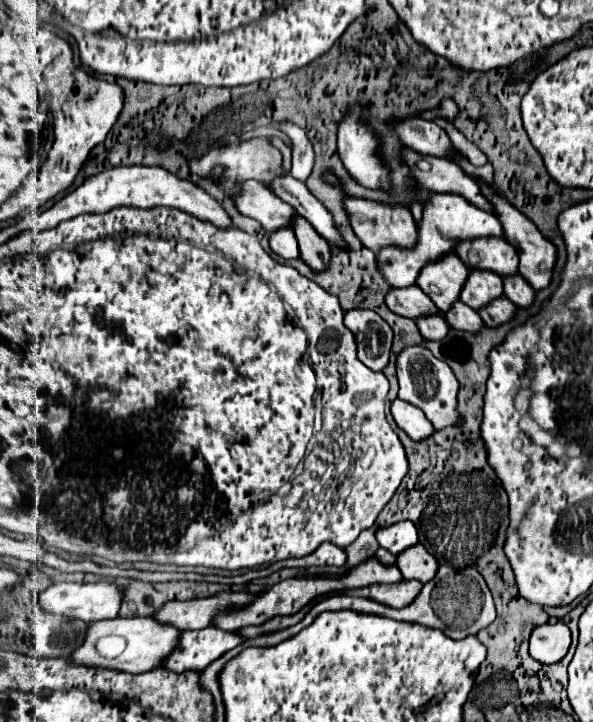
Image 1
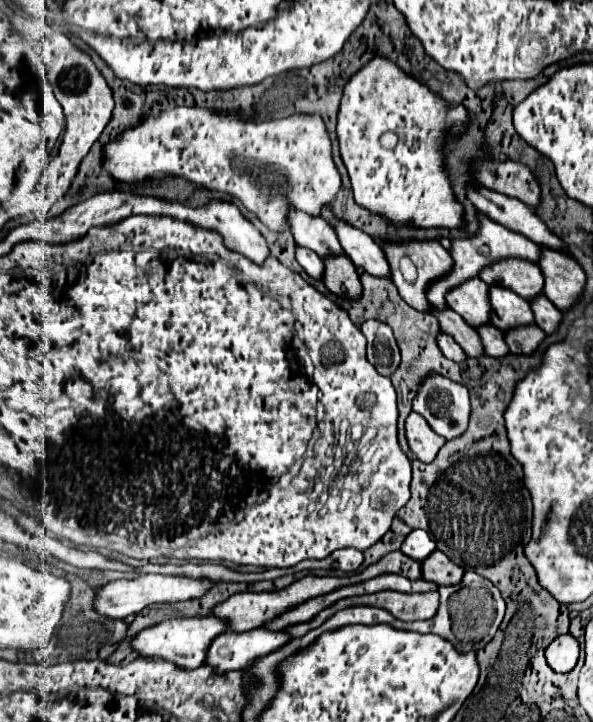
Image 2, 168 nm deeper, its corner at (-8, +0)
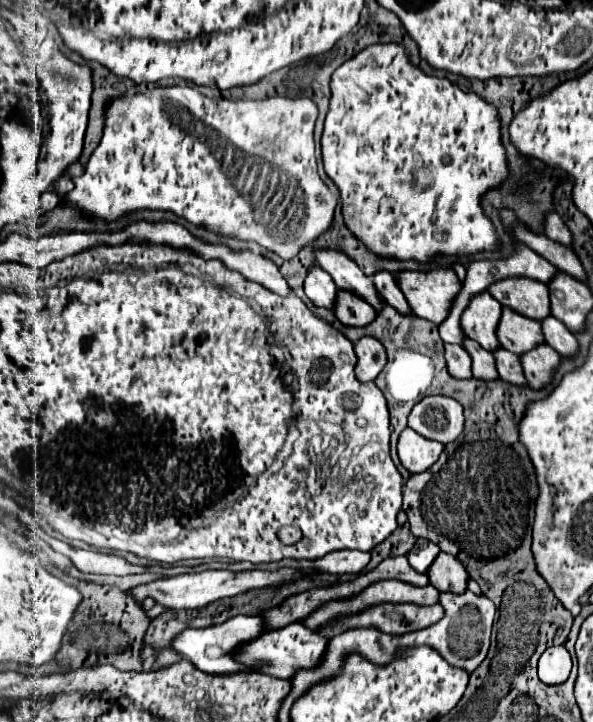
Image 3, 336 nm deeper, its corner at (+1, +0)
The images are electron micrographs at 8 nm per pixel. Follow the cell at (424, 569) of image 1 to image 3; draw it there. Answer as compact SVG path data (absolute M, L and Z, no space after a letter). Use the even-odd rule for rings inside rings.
M441 552L435 558L435 564L431 564L431 570L427 570L429 584L433 584L439 592L463 592L467 588L467 570L455 556Z

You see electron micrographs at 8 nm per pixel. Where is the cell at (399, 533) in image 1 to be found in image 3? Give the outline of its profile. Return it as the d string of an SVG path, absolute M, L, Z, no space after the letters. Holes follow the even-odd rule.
M417 538L415 540L415 548L411 552L407 552L407 560L409 564L417 570L417 572L427 572L427 568L431 566L431 562L435 560L435 556L439 554L439 546L437 544L431 544L429 540L423 540L423 538Z

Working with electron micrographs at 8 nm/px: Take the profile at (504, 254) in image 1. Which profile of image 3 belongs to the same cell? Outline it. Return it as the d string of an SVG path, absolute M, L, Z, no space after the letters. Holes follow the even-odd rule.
M507 278L499 280L499 284L491 284L487 292L503 306L509 306L527 318L543 320L549 316L549 290L545 284L539 284L539 280Z

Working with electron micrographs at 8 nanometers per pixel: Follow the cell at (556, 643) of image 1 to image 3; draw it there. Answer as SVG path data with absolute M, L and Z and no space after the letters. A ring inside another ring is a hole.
M551 646L539 658L539 678L545 684L561 684L569 678L571 656L565 646Z

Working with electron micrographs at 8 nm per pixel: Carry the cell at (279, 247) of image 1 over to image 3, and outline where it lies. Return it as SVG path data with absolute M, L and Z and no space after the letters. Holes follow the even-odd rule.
M317 264L307 268L307 276L303 282L305 294L307 298L315 304L315 306L325 306L325 308L333 308L335 302L335 294L337 294L337 286L331 280L331 276L327 276L327 272L323 272Z

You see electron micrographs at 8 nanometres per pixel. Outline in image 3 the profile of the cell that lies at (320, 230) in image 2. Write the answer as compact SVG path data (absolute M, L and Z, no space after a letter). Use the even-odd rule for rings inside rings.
M317 248L313 254L315 254L317 264L335 280L337 288L355 292L365 302L369 302L375 310L381 308L379 294L373 286L373 280L367 278L359 270L359 266L343 250L339 250L339 248Z

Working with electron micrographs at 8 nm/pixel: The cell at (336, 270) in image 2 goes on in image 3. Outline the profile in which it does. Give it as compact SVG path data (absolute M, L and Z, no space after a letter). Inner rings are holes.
M343 290L337 292L333 310L335 316L347 326L365 326L375 318L375 308L371 308L371 304L367 304L353 292L343 292Z

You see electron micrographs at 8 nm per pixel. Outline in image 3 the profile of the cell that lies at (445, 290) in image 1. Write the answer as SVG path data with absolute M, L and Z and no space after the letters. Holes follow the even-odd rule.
M481 292L471 300L467 312L463 312L463 332L479 342L485 350L495 350L499 348L495 328L501 316L501 304L489 296L487 292Z

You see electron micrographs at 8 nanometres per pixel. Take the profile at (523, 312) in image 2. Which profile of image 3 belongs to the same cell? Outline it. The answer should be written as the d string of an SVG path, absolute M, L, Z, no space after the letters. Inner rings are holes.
M503 308L503 318L499 320L497 336L499 344L517 356L545 342L541 324L537 320L527 320L527 316L511 312L511 308Z

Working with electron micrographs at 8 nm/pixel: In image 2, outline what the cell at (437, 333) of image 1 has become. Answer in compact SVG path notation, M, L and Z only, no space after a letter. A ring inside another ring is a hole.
M440 334L438 336L438 344L440 344L440 350L446 358L454 360L454 362L464 362L468 356L464 354L464 350L456 344L456 340L452 340L452 336L448 334Z

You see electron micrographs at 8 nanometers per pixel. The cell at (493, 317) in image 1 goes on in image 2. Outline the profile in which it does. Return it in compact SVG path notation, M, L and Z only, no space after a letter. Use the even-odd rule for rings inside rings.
M520 326L504 334L504 340L508 342L510 352L524 354L524 356L534 354L544 338L546 334L538 326Z

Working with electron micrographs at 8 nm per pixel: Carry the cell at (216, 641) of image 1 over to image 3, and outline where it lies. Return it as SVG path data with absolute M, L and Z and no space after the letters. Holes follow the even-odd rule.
M289 624L287 628L267 630L259 640L251 640L251 644L243 644L239 652L235 652L235 660L243 660L243 664L259 664L255 672L263 672L275 678L291 678L295 668L311 668L315 666L327 646L327 638L317 636L313 630L303 624Z

